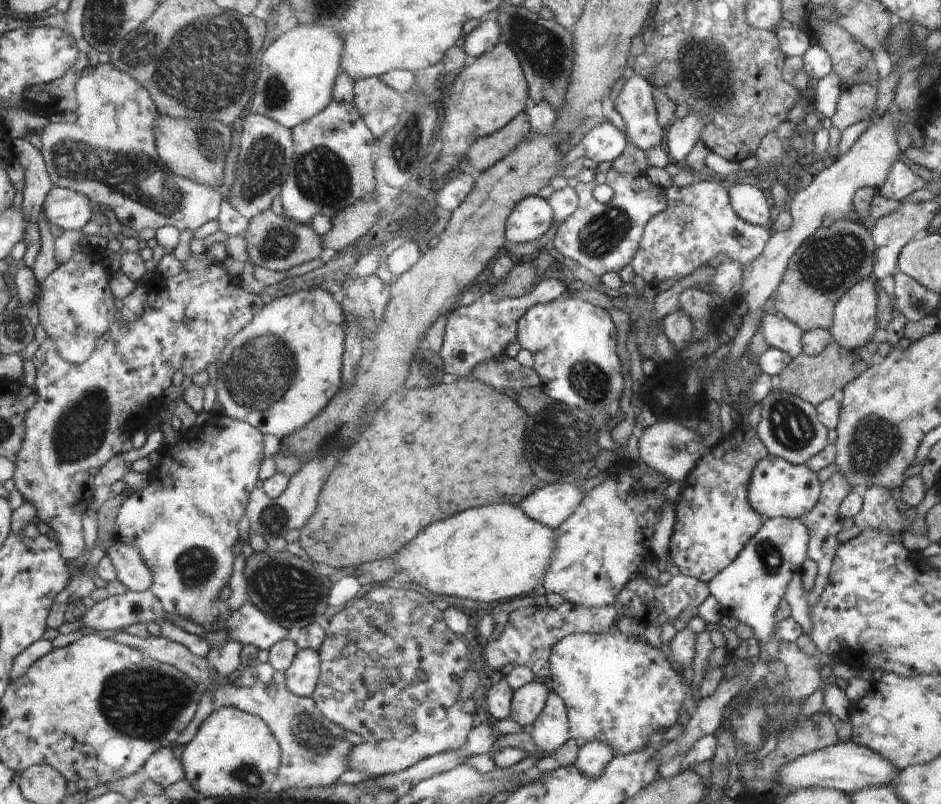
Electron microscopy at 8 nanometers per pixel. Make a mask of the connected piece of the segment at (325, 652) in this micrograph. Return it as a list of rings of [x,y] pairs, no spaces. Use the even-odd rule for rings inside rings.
[[[376,586],[369,592],[366,592],[362,598],[354,598],[352,600],[354,604],[344,608],[342,612],[338,612],[332,620],[330,620],[330,626],[326,628],[326,638],[321,644],[318,650],[319,659],[322,661],[322,674],[319,675],[318,686],[315,688],[314,694],[311,696],[312,700],[316,702],[317,709],[329,720],[340,725],[344,730],[350,730],[354,734],[358,734],[364,742],[367,743],[379,743],[383,740],[396,739],[403,741],[408,736],[414,735],[416,731],[423,730],[432,726],[434,723],[438,723],[439,720],[447,718],[448,708],[452,706],[456,701],[460,700],[459,694],[461,689],[462,678],[468,670],[468,648],[466,644],[458,638],[457,634],[454,634],[448,625],[442,618],[442,612],[432,606],[430,598],[422,596],[421,590],[411,589],[394,589],[386,586]],[[422,658],[430,658],[432,664],[430,666],[424,666],[424,670],[420,668],[420,660]]]

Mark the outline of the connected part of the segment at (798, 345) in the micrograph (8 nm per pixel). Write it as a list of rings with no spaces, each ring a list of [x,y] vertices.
[[[764,313],[759,331],[770,347],[786,352],[792,359],[803,352],[801,328],[780,314]]]

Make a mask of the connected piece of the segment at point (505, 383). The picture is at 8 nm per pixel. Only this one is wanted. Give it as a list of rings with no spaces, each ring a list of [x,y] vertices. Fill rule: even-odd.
[[[508,355],[480,363],[471,372],[471,378],[492,385],[499,392],[517,394],[522,388],[541,387],[541,378],[532,367],[525,367]]]

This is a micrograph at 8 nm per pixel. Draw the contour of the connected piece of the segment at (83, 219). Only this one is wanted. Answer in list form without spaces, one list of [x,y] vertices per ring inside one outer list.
[[[58,186],[50,189],[43,211],[50,226],[56,224],[65,231],[84,230],[93,212],[87,196]]]

